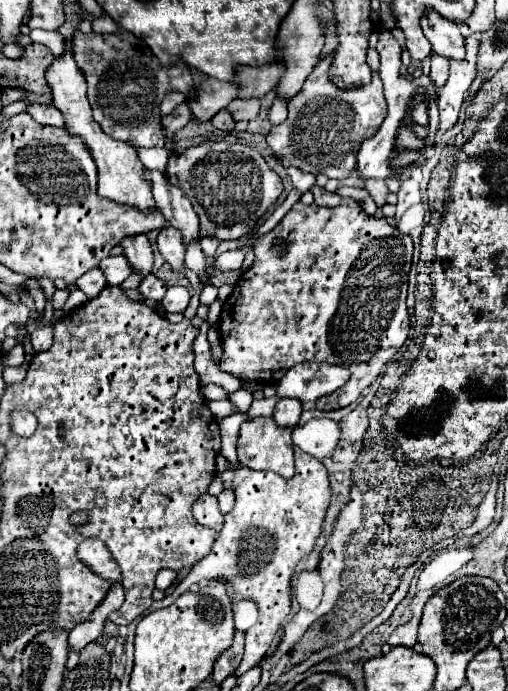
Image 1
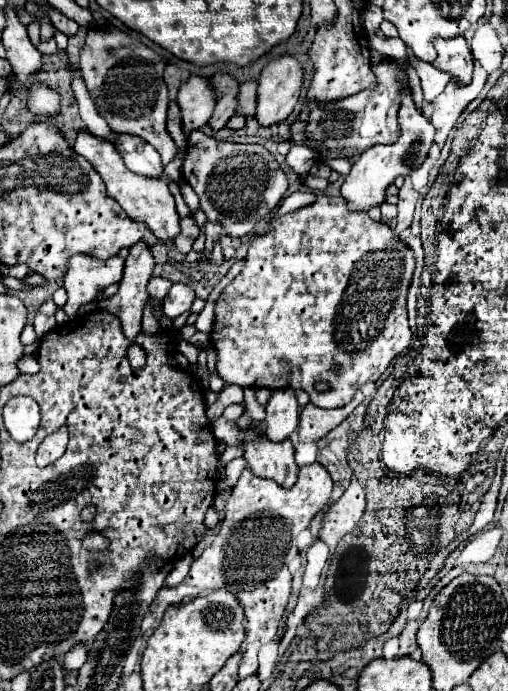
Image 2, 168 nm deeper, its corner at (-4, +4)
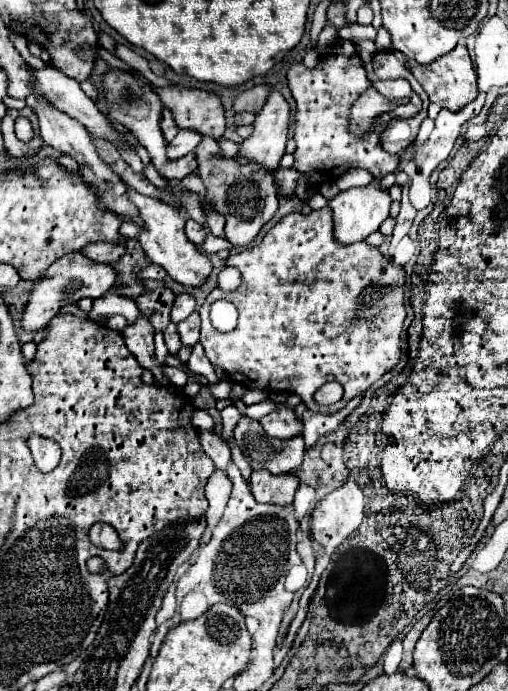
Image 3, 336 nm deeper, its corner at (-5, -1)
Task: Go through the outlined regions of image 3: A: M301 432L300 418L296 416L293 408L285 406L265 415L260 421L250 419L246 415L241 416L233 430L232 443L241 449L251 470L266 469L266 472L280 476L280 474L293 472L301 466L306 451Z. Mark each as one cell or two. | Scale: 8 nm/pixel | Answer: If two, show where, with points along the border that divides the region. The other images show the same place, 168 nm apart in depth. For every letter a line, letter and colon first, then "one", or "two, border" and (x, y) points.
A: two, border (259, 421), (258, 423), (263, 431), (275, 438), (291, 438), (300, 433)

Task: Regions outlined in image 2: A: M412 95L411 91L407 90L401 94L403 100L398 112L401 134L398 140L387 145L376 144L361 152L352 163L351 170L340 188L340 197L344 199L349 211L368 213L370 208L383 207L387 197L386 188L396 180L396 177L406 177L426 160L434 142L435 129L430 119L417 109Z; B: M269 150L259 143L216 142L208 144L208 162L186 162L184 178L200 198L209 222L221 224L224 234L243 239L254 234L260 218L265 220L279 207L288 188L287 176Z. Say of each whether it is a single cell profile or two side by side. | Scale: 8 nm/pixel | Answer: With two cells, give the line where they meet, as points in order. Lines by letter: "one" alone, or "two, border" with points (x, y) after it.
A: one
B: one

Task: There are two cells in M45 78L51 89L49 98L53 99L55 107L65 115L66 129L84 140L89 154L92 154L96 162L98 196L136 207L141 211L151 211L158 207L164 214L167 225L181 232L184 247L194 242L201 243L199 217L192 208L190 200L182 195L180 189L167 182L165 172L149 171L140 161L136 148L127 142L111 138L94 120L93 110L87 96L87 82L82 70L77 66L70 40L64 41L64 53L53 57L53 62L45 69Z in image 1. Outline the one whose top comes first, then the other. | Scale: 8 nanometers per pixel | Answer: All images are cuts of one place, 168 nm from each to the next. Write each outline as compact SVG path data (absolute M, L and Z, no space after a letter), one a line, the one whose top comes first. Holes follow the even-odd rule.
M70 40L64 41L64 53L53 57L53 62L45 69L45 78L51 89L49 98L53 99L55 107L65 115L66 129L84 140L89 154L92 154L96 162L98 196L136 207L141 211L153 210L155 201L151 181L147 178L149 170L140 161L136 148L127 142L111 138L94 120L93 110L87 96L87 82L82 70L77 66Z
M148 171L147 178L152 184L155 207L164 214L167 225L181 232L183 246L201 243L200 221L192 203L182 195L182 191L167 182L165 172Z

